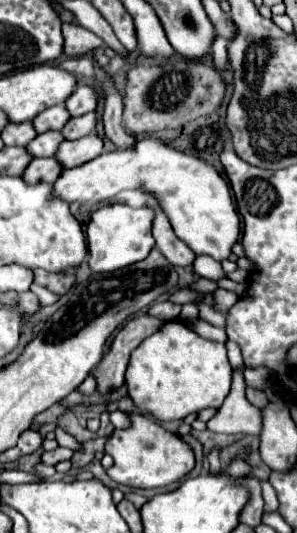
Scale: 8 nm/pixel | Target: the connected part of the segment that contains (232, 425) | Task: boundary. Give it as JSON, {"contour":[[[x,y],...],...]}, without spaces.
{"contour":[[[244,366],[242,370],[233,371],[230,394],[218,408],[216,416],[206,424],[210,432],[250,434],[250,436],[262,432],[262,416],[260,416],[262,412],[246,400],[243,376],[245,368]]]}

